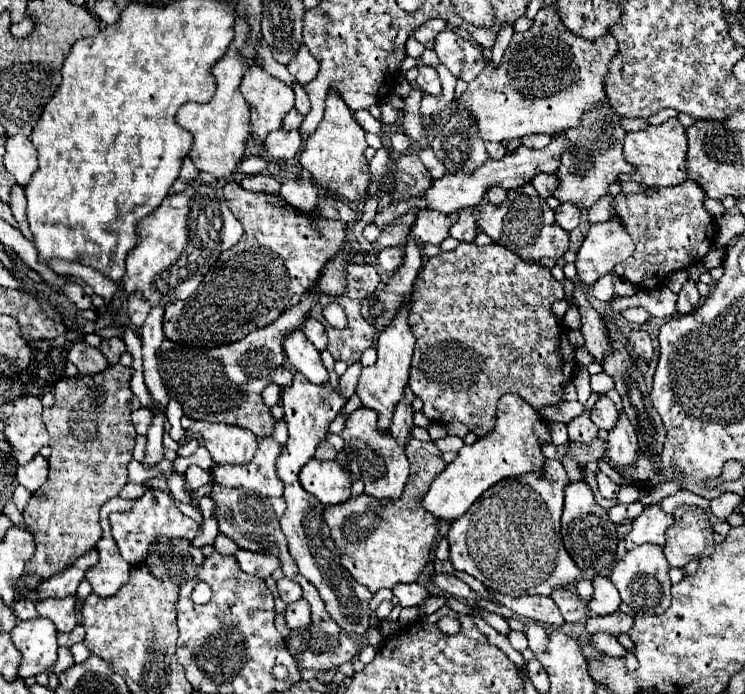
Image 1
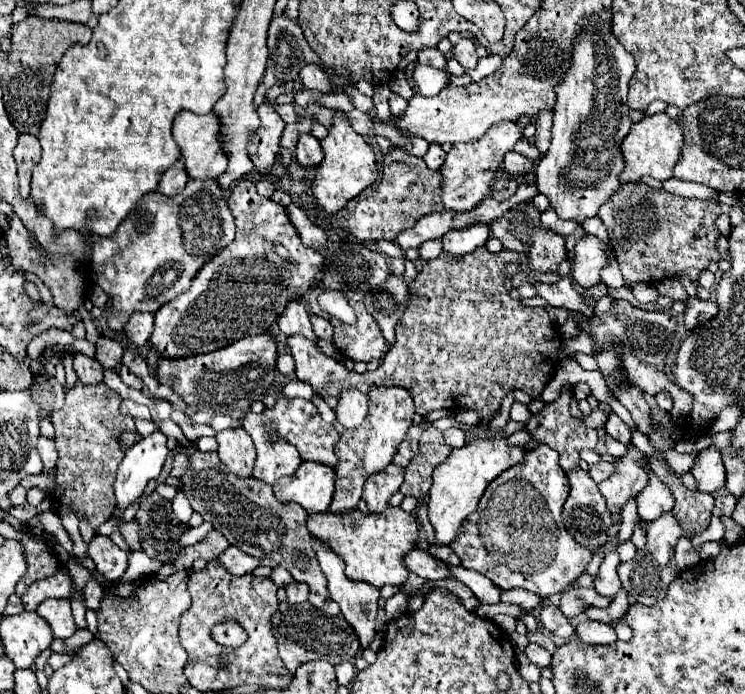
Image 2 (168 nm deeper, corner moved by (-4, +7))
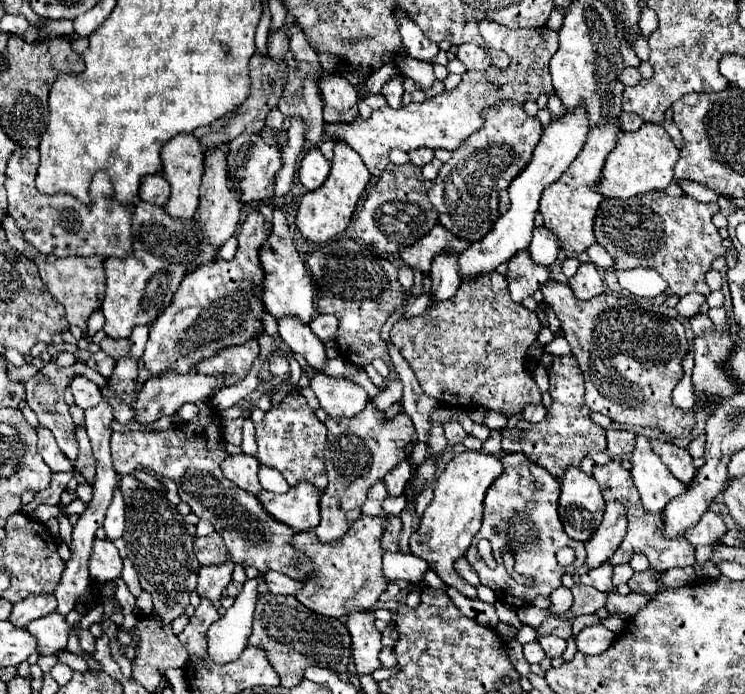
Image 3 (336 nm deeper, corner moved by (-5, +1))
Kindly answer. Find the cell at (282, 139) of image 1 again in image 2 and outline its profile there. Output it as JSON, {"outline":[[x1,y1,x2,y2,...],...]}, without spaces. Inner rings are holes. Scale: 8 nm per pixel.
{"outline":[[301,133,297,141,297,161,303,167,317,167,319,161,323,159,323,151,319,141,311,133]]}

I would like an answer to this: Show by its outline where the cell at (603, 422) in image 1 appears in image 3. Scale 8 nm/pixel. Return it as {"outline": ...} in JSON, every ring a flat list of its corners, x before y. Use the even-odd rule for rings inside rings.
{"outline":[[608,431,606,441,608,441,608,451,612,455,626,455,634,451,636,435,632,431]]}

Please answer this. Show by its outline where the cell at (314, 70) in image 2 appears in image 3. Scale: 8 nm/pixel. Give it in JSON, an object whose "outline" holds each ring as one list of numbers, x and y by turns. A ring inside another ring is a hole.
{"outline":[[340,75,322,79,320,83,324,97,324,121,340,123,354,121,358,117,358,93,356,89]]}

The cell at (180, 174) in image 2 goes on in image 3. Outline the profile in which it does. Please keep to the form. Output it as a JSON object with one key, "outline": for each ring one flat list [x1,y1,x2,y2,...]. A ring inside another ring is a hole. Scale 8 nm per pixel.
{"outline":[[146,175,144,179,140,179,140,191,138,191,138,199,152,203,152,205,164,205,168,201,170,195,170,187,168,181,162,179,162,175]]}

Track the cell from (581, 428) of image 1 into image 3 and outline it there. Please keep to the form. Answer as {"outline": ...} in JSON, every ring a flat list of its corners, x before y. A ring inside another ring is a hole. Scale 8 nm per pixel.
{"outline":[[554,279,544,283,540,291,562,321,562,335,580,363,584,381,592,375,592,411,604,413,616,423,660,429,668,437,692,433,696,427,694,411,684,411,672,403,672,389,684,375,682,361,688,353,686,329,678,319,646,311,616,293,578,301,568,283]]}

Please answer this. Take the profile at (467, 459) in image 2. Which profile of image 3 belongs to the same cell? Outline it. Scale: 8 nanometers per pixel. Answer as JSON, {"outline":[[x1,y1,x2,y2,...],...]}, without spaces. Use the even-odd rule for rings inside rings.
{"outline":[[464,451,454,455,454,459,446,465,444,473,434,483,434,499,426,507,420,527,412,533,410,553,424,559,428,567,448,585,456,587,462,595,476,599,476,587,464,581,454,571,454,561,464,557,472,537,478,533,482,525,482,503,488,487,500,475,502,463,494,455,486,455,480,451]]}

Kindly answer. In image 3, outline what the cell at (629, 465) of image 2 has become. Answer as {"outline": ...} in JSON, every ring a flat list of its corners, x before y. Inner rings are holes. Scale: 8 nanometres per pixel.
{"outline":[[608,503,604,511,604,519,592,539,584,541,586,547,586,567,596,569,606,563,624,539,626,519,624,519,624,505,622,503]]}

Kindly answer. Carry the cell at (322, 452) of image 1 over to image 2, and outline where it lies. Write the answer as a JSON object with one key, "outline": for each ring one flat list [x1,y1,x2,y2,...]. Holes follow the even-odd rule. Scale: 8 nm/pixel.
{"outline":[[281,399,281,401,275,403,273,409,265,409,263,415,267,417,267,421,277,423,279,437,293,443,297,447,297,451,301,453,303,461,317,461,317,463,325,463,325,465,331,465,331,467,337,465,335,443,339,441,339,433,335,431,333,425,325,423,319,417,317,407,311,401,307,401,307,399]]}

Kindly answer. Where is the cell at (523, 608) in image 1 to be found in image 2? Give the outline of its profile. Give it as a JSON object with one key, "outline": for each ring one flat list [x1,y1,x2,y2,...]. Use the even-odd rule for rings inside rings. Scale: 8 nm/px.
{"outline":[[541,605,539,609,541,613,541,623,555,635,559,637,571,637,575,633,575,627,571,625,571,621,561,613,559,607,555,605]]}

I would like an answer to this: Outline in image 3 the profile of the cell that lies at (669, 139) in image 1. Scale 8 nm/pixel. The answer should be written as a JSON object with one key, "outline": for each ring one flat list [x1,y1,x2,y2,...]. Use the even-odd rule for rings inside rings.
{"outline":[[644,123,634,133,620,133,616,141,616,149,608,155,602,175,592,187,604,197,628,199,632,195,666,189,674,179,674,165,680,157,680,151,674,147,666,129,658,123]]}

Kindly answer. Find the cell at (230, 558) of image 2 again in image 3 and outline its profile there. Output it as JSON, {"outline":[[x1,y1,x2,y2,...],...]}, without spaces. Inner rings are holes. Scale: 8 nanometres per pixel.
{"outline":[[226,561,224,565,214,565,214,567,202,567,198,571,196,593,210,601,220,599,224,587,228,587,228,583,232,581,232,571,234,571,232,561]]}

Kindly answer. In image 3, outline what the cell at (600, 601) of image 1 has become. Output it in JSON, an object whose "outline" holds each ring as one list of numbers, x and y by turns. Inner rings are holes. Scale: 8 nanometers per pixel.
{"outline":[[602,563,600,567,580,575,580,583,590,585,602,593,608,593,612,589,612,565,610,563]]}

